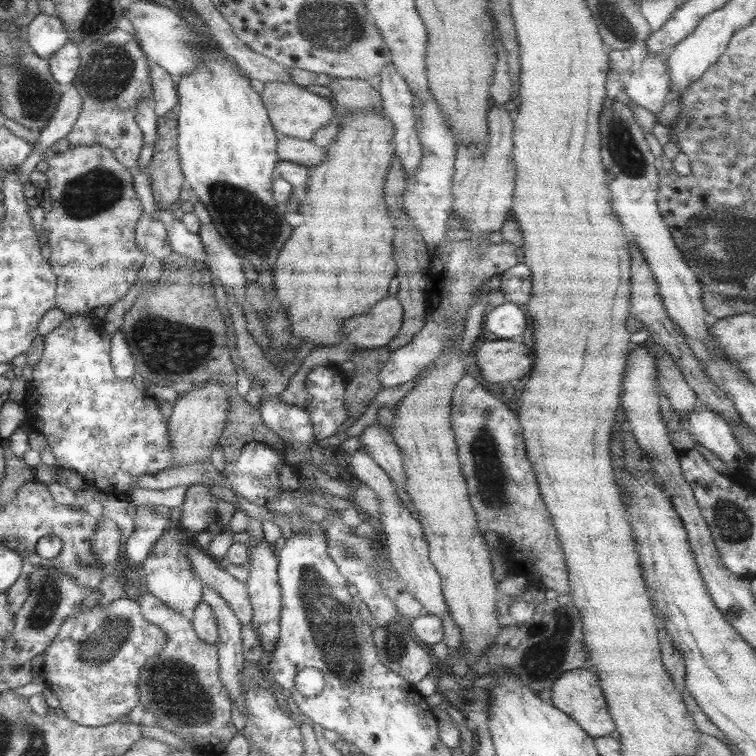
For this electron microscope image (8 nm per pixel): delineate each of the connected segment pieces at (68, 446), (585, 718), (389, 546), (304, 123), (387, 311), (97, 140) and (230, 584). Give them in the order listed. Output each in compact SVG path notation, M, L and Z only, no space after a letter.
M89 314L70 315L59 326L46 333L42 358L34 365L32 379L27 382L24 399L25 422L46 438L58 467L72 470L89 486L106 494L127 500L134 482L173 464L172 445L168 437L168 420L162 415L156 393L141 390L130 379L118 379L112 370L111 338L104 333L103 320Z
M588 667L575 669L562 674L551 687L551 704L553 708L568 714L590 737L609 736L615 731L615 725L604 694L602 693L597 674Z
M361 448L353 452L347 468L352 480L362 482L364 486L368 486L378 496L378 504L380 504L380 512L382 512L380 513L382 531L386 540L385 555L392 564L392 568L398 572L397 578L400 578L406 587L412 591L412 595L420 601L425 614L432 614L440 617L440 619L442 619L442 616L450 614L443 597L440 575L429 559L428 543L426 543L422 525L415 514L409 512L408 508L402 503L402 499L398 497L392 479Z
M266 82L261 99L275 132L298 140L312 140L312 136L335 117L335 105L329 98L309 92L294 82Z
M392 295L380 300L368 314L348 320L344 339L362 350L387 346L398 334L402 320L402 303Z
M118 27L80 44L79 54L80 68L72 83L82 96L82 110L66 140L72 147L98 144L108 148L133 173L144 145L143 133L136 124L136 107L138 101L146 97L151 100L152 96L146 55L136 37Z
M191 545L188 548L188 559L192 563L192 571L200 577L202 586L208 586L224 597L242 625L250 624L253 610L246 583L230 575L226 569L222 569L219 562L198 545Z

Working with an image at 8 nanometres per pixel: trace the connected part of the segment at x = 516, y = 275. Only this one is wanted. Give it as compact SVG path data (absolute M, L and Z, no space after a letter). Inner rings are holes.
M518 263L512 266L512 268L506 269L506 272L503 272L498 290L504 293L506 301L516 304L526 304L526 302L530 300L532 288L533 284L530 269L526 264Z

